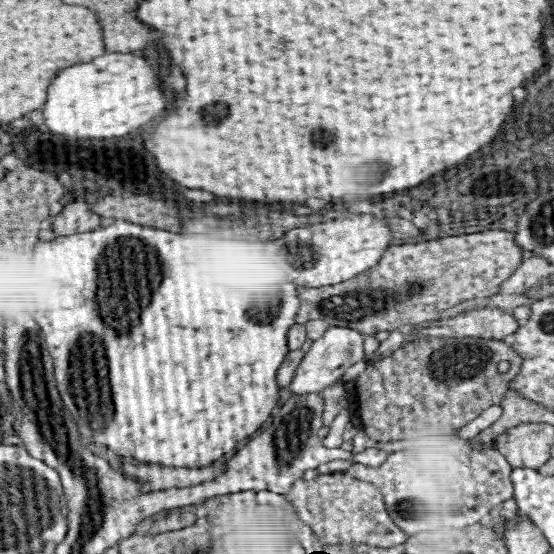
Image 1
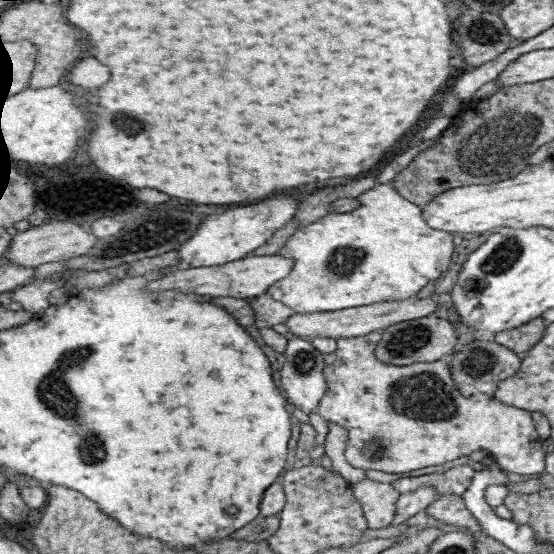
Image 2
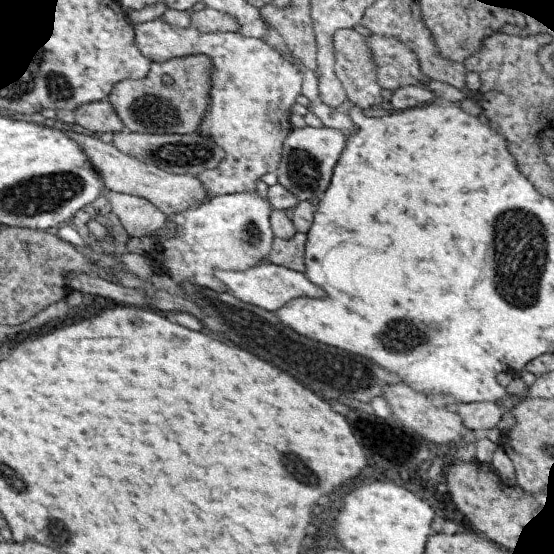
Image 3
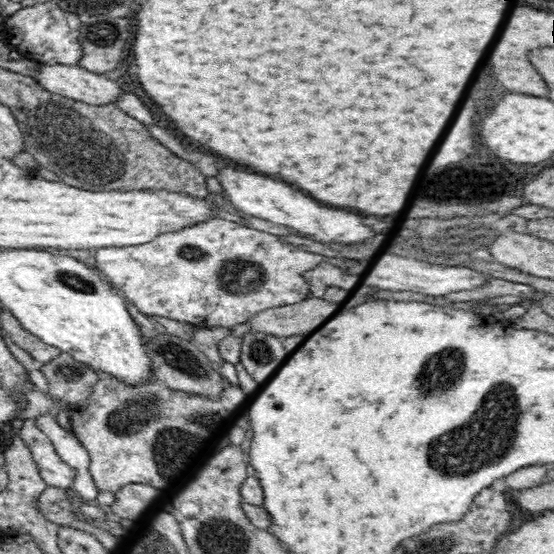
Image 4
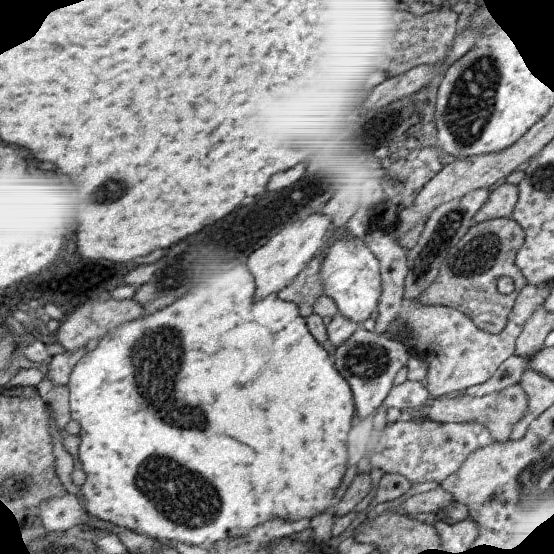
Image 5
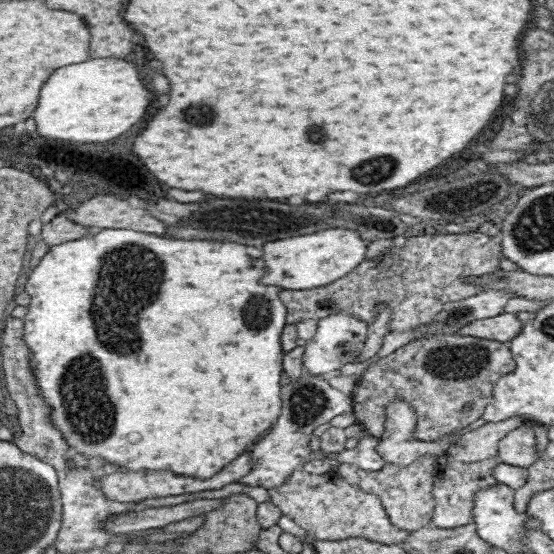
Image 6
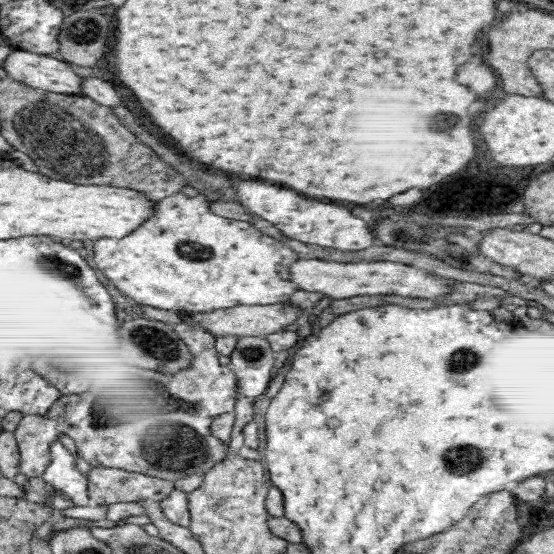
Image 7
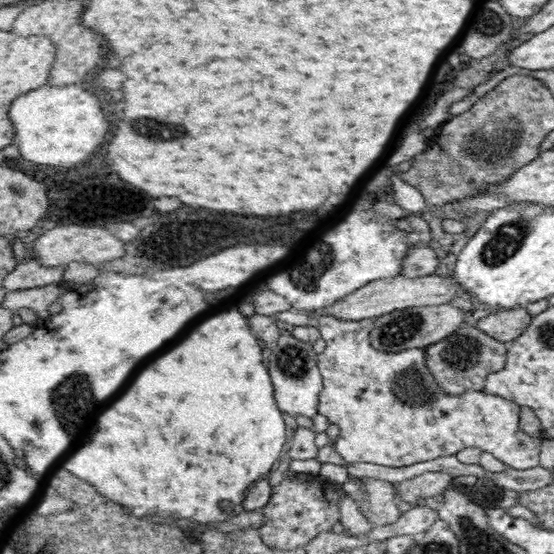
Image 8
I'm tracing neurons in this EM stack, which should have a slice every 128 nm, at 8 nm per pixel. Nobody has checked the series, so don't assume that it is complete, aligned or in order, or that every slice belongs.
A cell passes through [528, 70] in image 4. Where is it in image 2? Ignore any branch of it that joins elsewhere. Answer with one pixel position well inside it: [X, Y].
[60, 45]

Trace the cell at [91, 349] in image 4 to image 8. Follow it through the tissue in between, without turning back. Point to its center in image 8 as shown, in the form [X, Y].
[524, 254]

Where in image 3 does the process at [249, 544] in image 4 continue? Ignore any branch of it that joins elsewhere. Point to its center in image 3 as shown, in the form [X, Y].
[395, 65]

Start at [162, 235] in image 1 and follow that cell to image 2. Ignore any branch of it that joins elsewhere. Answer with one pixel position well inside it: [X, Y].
[108, 355]

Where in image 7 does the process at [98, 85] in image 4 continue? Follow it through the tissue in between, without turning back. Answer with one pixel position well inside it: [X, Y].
[47, 73]

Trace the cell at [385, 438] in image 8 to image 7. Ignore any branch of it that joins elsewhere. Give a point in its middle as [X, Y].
[148, 423]

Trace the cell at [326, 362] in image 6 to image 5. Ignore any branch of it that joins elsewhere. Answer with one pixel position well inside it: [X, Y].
[351, 274]

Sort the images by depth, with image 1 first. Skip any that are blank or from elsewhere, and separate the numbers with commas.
1, 6, 5, 3, 8, 2, 7, 4

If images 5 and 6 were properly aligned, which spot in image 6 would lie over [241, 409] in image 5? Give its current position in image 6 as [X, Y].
[178, 371]

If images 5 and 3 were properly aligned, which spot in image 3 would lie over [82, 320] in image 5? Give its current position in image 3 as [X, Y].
[411, 425]

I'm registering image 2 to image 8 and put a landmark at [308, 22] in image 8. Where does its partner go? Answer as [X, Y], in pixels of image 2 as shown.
[300, 14]

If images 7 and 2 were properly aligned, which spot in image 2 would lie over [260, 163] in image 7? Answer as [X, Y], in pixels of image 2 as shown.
[293, 163]

